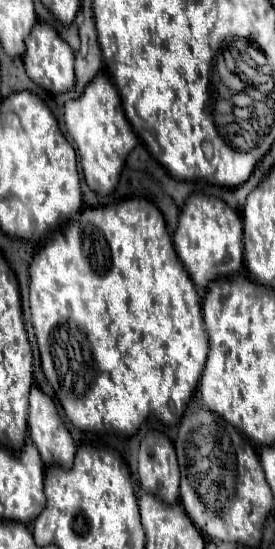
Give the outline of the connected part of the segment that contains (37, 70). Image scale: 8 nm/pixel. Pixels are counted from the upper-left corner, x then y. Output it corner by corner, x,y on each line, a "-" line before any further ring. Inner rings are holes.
37,22
31,30
31,36
27,38
27,52
23,56
23,64
27,70
27,76
41,86
43,90
51,94
65,94
75,88
75,70
73,70
73,50
71,46
45,22

